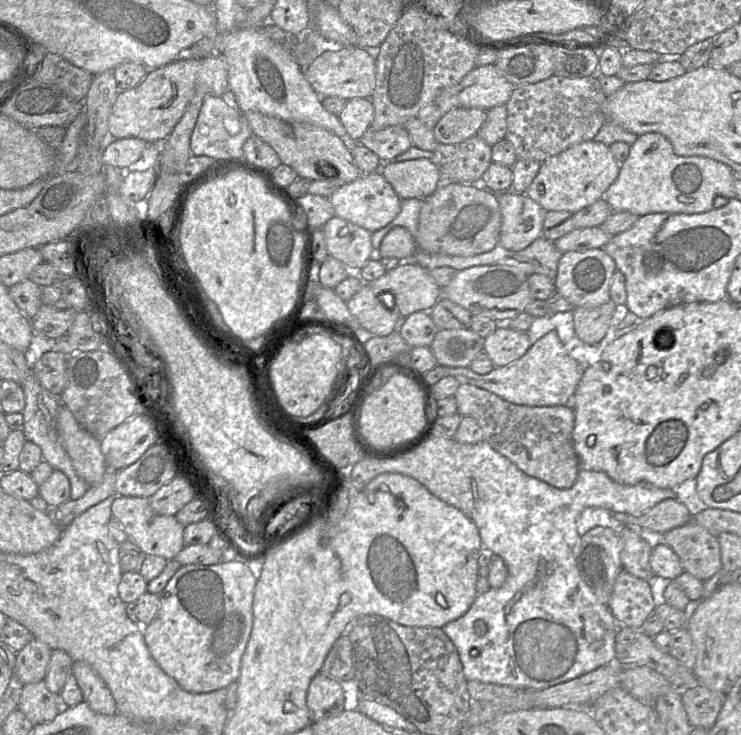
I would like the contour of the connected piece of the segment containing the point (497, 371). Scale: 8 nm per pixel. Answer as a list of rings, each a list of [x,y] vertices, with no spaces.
[[[552,330],[539,338],[518,360],[505,366],[495,367],[488,374],[475,373],[469,367],[445,367],[445,374],[455,377],[460,384],[477,386],[513,404],[536,407],[569,405],[584,371],[582,366],[568,354],[556,330]]]

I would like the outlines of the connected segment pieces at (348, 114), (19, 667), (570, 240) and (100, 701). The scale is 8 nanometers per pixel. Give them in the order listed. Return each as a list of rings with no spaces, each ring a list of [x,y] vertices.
[[[370,99],[347,100],[338,118],[344,126],[349,143],[357,143],[370,128],[374,117],[374,107]]]
[[[33,638],[16,652],[14,674],[24,685],[44,680],[51,652],[48,645]]]
[[[600,226],[588,228],[575,228],[573,231],[554,241],[556,247],[562,252],[586,251],[602,248],[611,236],[605,233]]]
[[[81,661],[74,662],[73,676],[83,693],[84,701],[93,711],[103,715],[118,712],[111,691],[91,666]]]

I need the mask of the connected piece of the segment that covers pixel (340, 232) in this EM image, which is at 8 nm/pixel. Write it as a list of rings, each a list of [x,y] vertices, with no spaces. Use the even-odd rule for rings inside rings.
[[[334,216],[322,226],[322,230],[328,255],[342,262],[352,272],[359,272],[367,261],[375,256],[371,244],[372,233],[358,225]]]

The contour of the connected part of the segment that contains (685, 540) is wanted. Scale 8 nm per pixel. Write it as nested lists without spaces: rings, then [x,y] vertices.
[[[693,520],[667,532],[665,544],[677,554],[684,572],[703,582],[722,568],[718,538]]]

